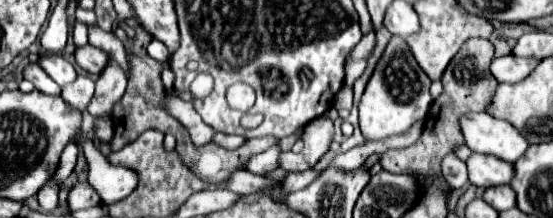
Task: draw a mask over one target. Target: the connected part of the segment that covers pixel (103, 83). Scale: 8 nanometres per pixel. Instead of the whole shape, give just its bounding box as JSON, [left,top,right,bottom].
[88,61,126,119]

